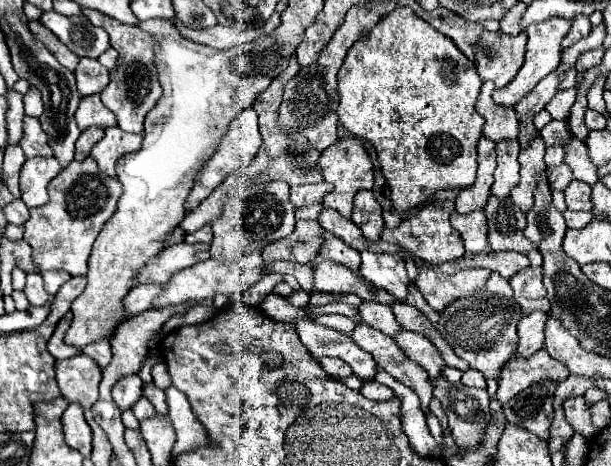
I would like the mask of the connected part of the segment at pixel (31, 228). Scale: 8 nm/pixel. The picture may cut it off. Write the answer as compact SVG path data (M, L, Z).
M93 158L71 162L49 184L49 202L33 208L31 218L25 222L23 240L33 250L33 262L39 270L67 270L69 274L87 274L87 260L101 226L113 216L121 184L117 178L101 174Z

